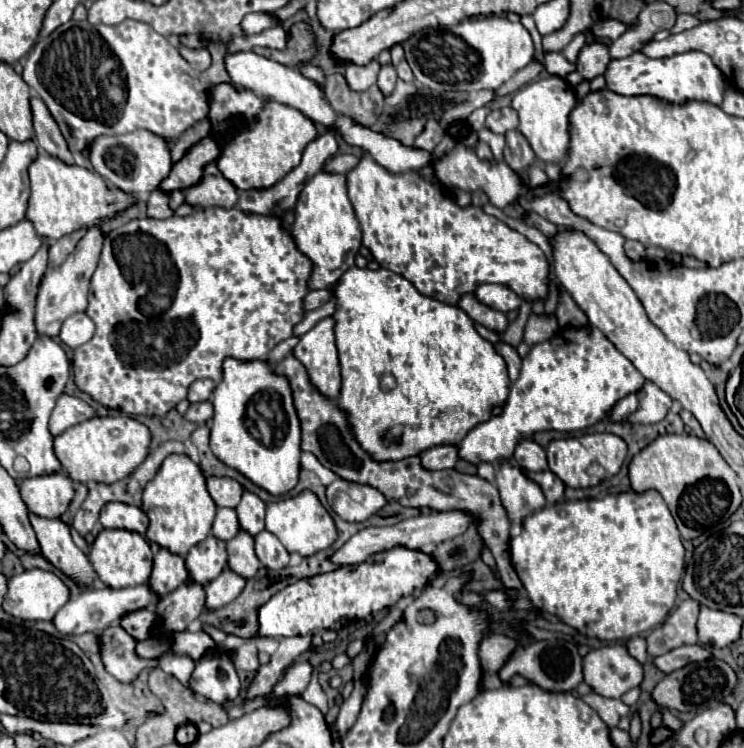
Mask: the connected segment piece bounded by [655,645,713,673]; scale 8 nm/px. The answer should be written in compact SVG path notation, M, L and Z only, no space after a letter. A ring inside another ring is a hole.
M683 645L683 647L677 647L661 657L655 659L655 667L659 667L663 673L671 673L671 671L677 671L689 663L695 663L695 661L705 661L705 659L711 659L713 655L703 649L701 645Z

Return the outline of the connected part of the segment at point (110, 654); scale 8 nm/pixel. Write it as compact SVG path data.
M111 625L99 633L101 661L105 669L121 683L133 683L143 669L147 669L147 659L135 653L135 643L125 629Z

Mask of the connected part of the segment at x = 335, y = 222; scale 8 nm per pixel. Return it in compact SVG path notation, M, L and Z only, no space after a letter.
M319 171L299 195L301 199L297 199L297 205L293 207L295 221L289 233L297 249L313 263L309 289L329 289L347 269L355 265L355 255L361 247L361 227L347 197L345 175Z

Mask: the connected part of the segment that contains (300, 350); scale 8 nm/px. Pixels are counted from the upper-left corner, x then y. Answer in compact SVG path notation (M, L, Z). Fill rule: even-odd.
M333 317L319 321L311 331L307 331L299 339L299 343L293 349L293 355L297 357L297 361L305 365L309 381L313 381L313 387L323 397L335 403L341 391L341 373L333 327Z

